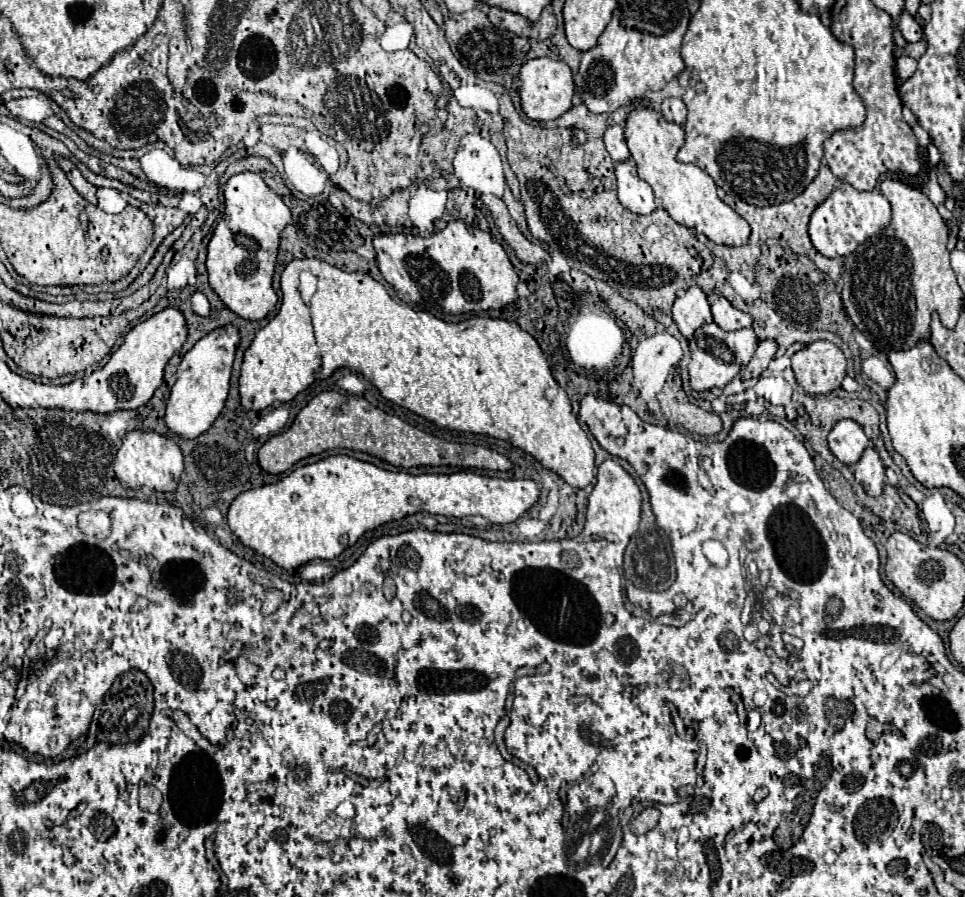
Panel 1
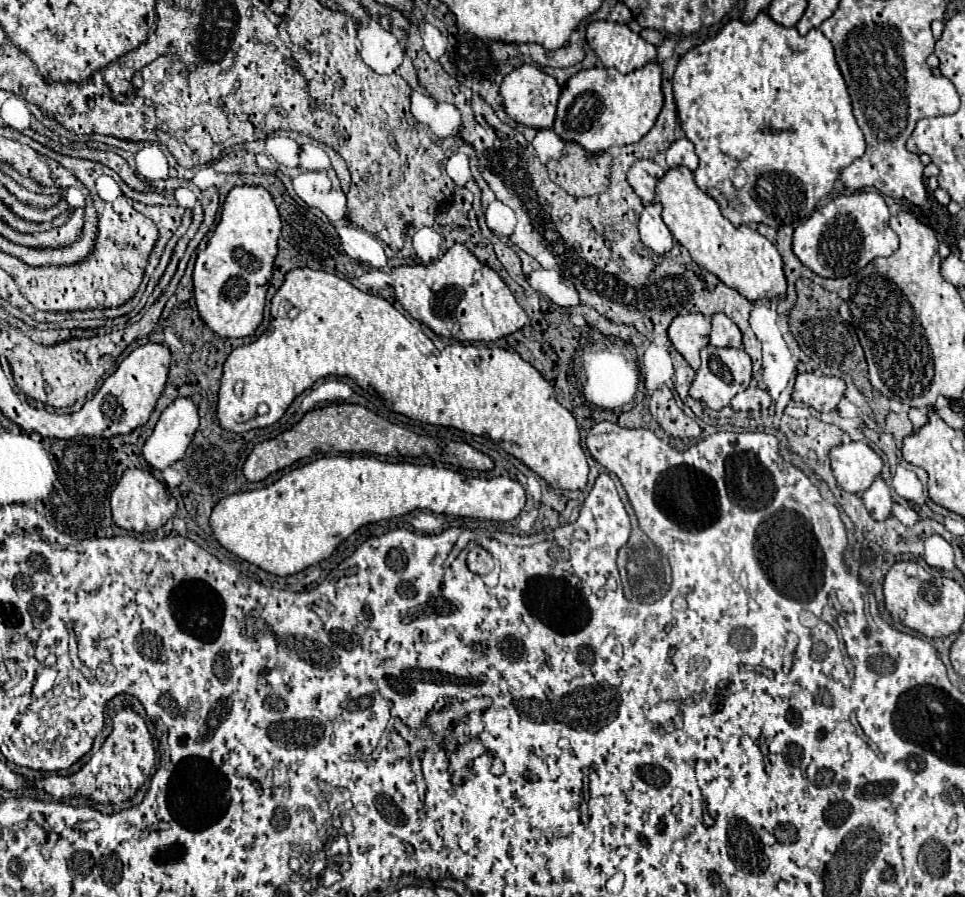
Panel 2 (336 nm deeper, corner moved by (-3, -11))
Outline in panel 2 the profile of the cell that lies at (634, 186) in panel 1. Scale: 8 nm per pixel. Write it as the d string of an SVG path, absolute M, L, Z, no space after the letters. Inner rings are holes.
M647 203L639 217L641 241L655 253L665 253L673 247L673 235L661 219L661 203Z

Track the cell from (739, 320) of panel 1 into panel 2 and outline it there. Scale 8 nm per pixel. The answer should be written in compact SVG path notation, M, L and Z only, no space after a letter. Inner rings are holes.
M717 313L711 321L713 321L711 345L715 345L715 347L735 347L735 349L743 347L739 327L725 313Z

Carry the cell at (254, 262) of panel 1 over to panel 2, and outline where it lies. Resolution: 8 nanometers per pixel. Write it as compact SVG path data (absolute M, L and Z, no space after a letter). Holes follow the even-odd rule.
M233 187L223 203L221 221L203 251L203 267L195 267L193 285L201 319L223 337L247 337L263 321L267 283L273 275L281 217L267 189Z

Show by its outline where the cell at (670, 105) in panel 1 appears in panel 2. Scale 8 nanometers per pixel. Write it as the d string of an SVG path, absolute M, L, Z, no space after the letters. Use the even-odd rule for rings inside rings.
M681 137L681 139L673 141L671 147L667 149L667 165L669 167L685 165L691 171L695 171L697 163L699 161L697 161L697 155L695 155L695 145L687 137Z

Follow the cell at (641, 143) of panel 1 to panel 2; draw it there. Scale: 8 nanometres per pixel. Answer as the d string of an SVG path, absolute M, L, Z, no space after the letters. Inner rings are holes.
M683 165L669 169L657 181L657 197L663 205L663 223L703 269L717 275L725 285L737 289L749 301L785 295L787 281L783 275L783 263L773 243L749 225L735 227L725 219L717 201L695 187L691 169Z

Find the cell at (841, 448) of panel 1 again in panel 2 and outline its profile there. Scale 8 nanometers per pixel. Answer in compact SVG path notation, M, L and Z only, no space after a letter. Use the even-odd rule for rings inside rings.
M849 441L829 451L837 483L847 493L863 493L881 473L881 457L863 441Z

